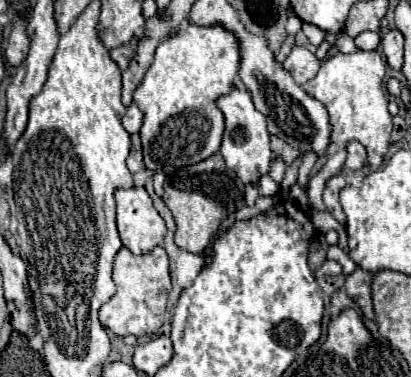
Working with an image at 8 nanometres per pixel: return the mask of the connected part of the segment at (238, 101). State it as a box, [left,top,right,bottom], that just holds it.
[217,85,271,183]

